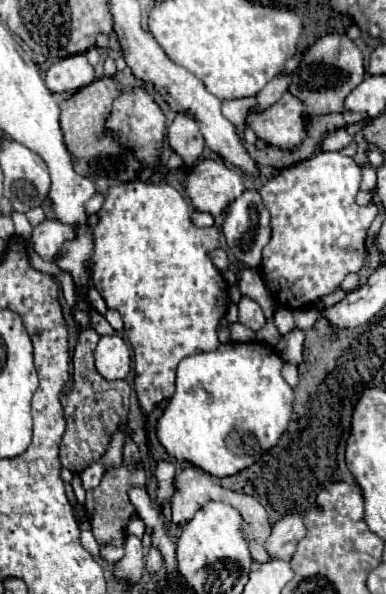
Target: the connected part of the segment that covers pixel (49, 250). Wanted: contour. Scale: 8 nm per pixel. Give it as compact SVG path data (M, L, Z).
M43 220L39 226L33 228L33 248L43 260L53 260L55 254L61 250L61 244L73 238L73 228L65 226L57 220Z

